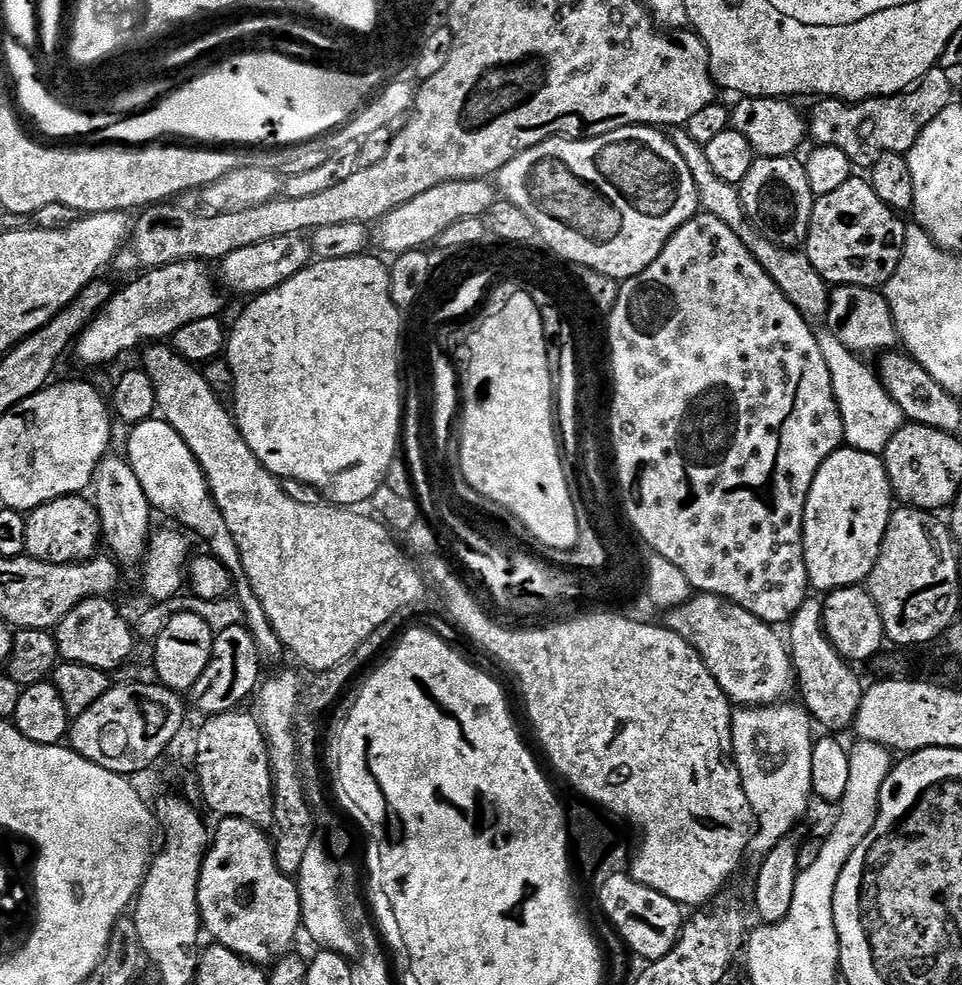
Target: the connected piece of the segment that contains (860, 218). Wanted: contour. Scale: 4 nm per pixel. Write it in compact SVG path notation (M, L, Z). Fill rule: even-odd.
M853 178L846 181L838 190L819 197L812 206L812 225L808 228L806 253L818 274L829 285L853 284L858 287L879 289L898 270L900 259L904 257L906 224L888 205L878 198L867 179Z

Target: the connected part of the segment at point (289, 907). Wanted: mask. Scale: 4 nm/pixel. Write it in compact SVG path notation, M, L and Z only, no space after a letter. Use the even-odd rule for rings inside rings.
M226 816L214 828L198 882L198 906L203 927L215 943L257 966L275 965L293 951L296 935L301 935L300 892L297 881L279 869L276 849L269 833L259 824Z

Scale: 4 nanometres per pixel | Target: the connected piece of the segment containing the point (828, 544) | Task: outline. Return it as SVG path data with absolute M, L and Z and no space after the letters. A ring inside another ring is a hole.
M841 446L831 452L816 471L816 477L804 503L804 561L809 585L815 591L817 588L821 594L834 592L838 588L863 585L874 570L893 511L892 487L884 469L884 461L879 455L860 452L847 446Z

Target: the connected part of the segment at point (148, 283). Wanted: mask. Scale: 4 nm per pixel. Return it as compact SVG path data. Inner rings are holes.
M183 260L170 266L151 268L137 275L133 284L120 288L75 341L76 356L84 364L108 364L123 352L136 347L164 342L190 322L219 317L224 300L208 273L209 265L198 260Z

